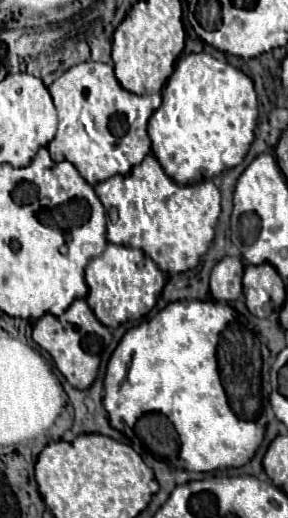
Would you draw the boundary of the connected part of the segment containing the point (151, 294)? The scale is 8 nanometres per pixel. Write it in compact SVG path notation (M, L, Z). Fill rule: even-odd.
M107 244L105 252L89 262L85 280L89 286L87 304L95 312L97 320L107 328L117 328L127 320L139 320L145 316L157 304L157 298L165 286L163 272L145 252L117 244Z

